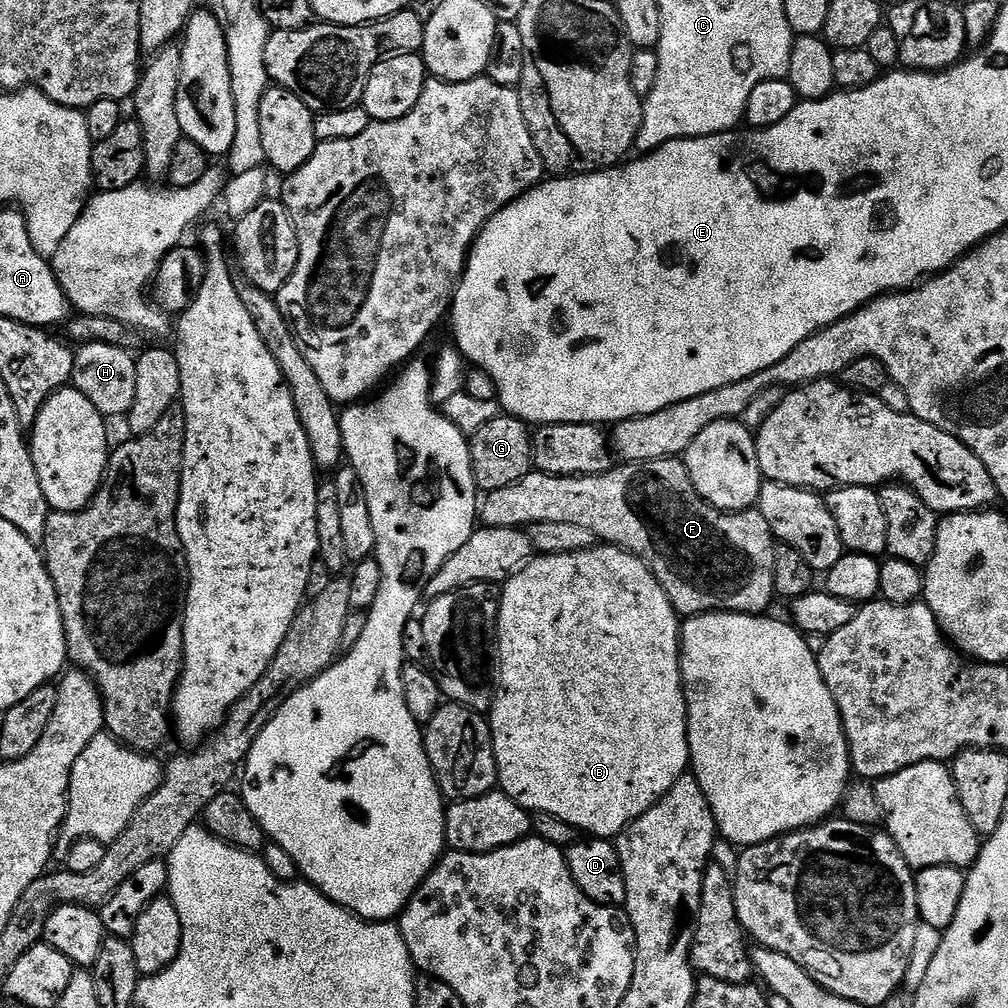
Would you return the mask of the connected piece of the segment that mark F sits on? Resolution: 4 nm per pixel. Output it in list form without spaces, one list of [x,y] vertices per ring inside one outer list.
[[[673,458],[670,460],[647,460],[641,464],[621,463],[613,466],[609,472],[603,472],[597,476],[551,476],[538,471],[529,472],[526,478],[519,480],[514,486],[502,486],[502,490],[494,490],[483,497],[478,508],[478,520],[485,528],[519,528],[542,522],[571,522],[577,526],[586,526],[590,534],[596,536],[597,541],[608,546],[615,546],[629,552],[631,556],[636,556],[643,564],[658,578],[662,590],[670,598],[670,602],[676,607],[677,613],[681,617],[705,616],[708,612],[741,612],[747,616],[758,616],[769,611],[772,600],[776,596],[774,586],[774,550],[778,543],[772,535],[770,526],[766,523],[766,518],[762,518],[759,510],[749,510],[746,512],[723,512],[714,506],[707,504],[694,490],[694,482],[690,482],[690,474],[686,470],[683,459]]]

